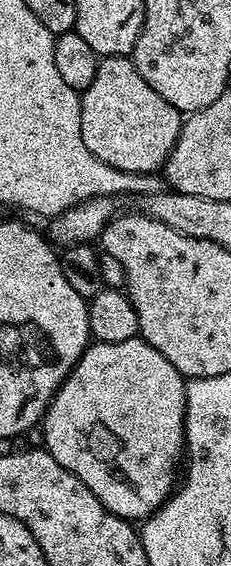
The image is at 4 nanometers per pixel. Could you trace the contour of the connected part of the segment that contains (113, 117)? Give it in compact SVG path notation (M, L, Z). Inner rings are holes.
M107 56L97 68L97 76L93 76L93 84L81 92L81 140L85 140L85 148L97 156L97 160L105 160L113 168L126 174L154 174L166 162L173 144L177 140L179 130L183 127L183 118L179 111L173 109L145 80L141 80L141 72L137 72L135 63L127 56Z

